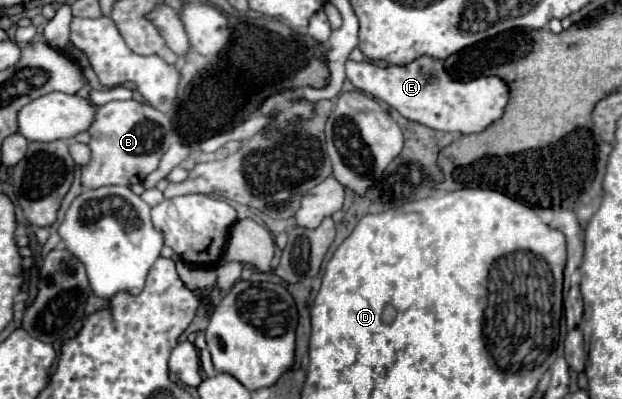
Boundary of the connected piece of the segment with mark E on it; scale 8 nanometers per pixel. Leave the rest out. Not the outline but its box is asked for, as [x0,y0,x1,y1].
[346,56,510,134]

